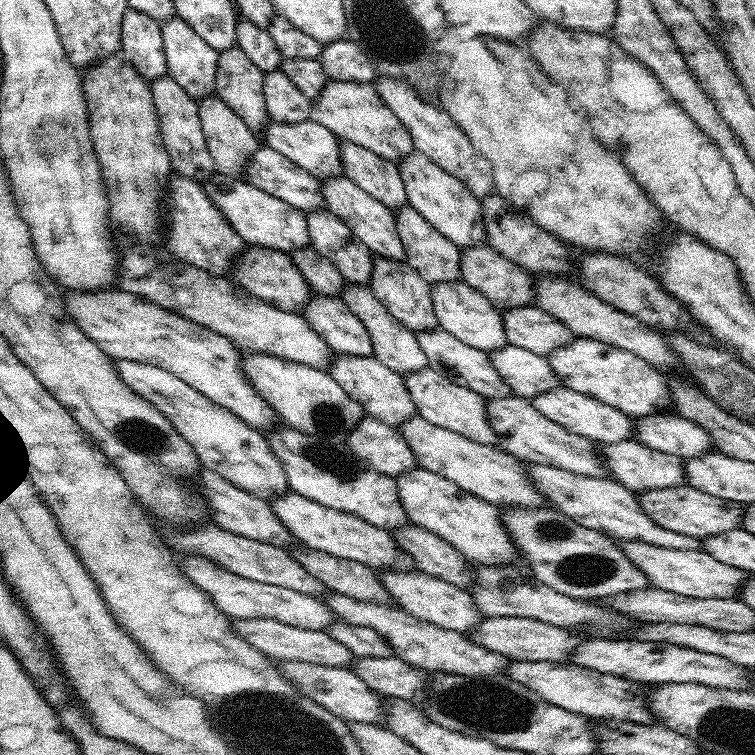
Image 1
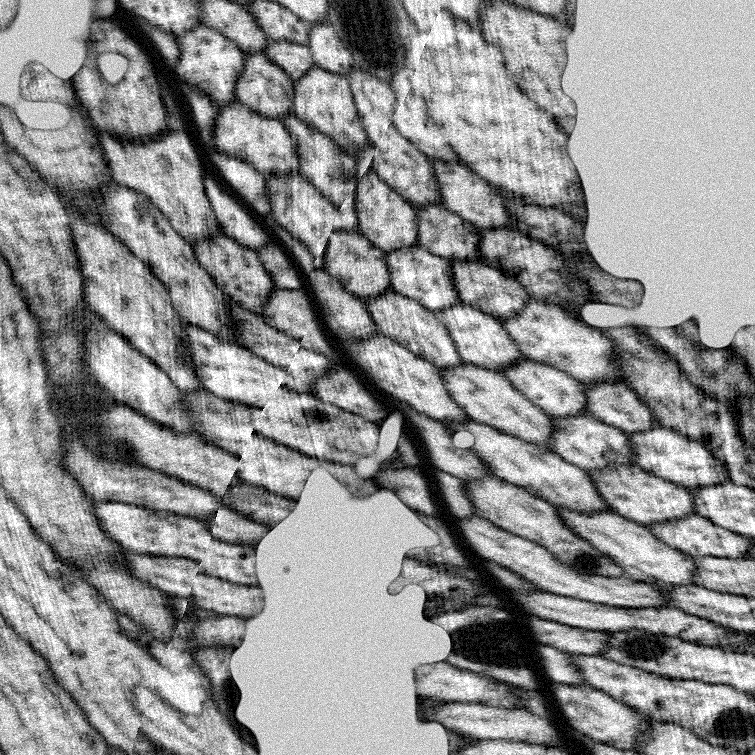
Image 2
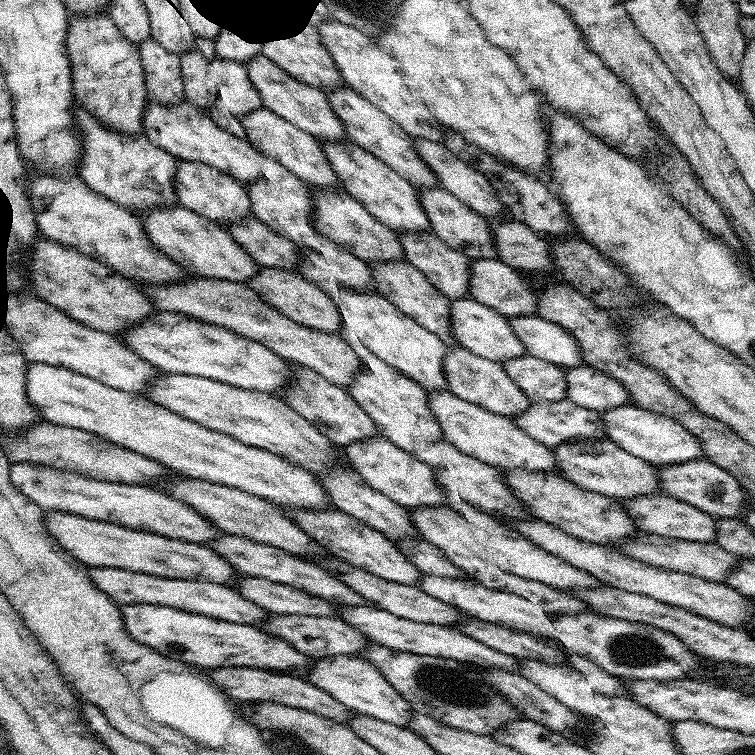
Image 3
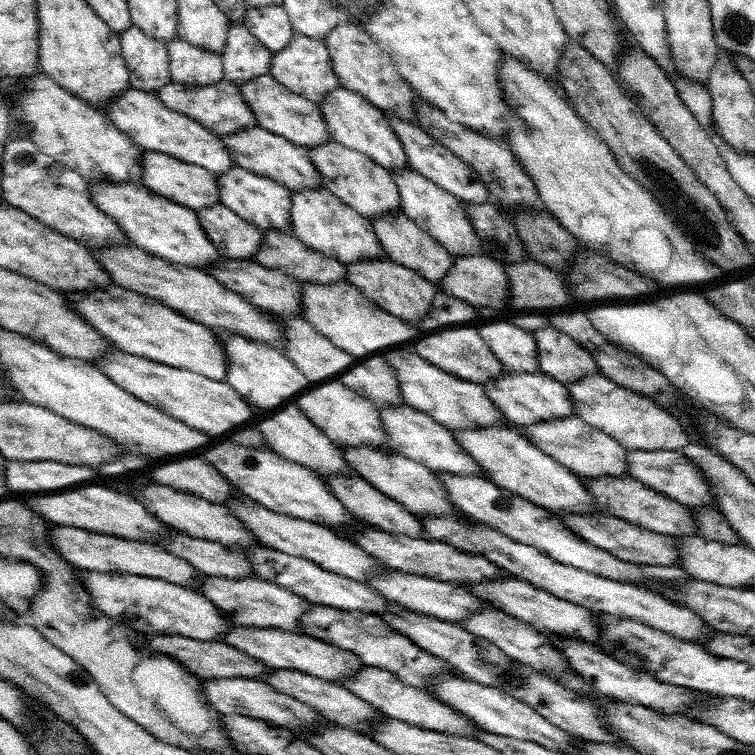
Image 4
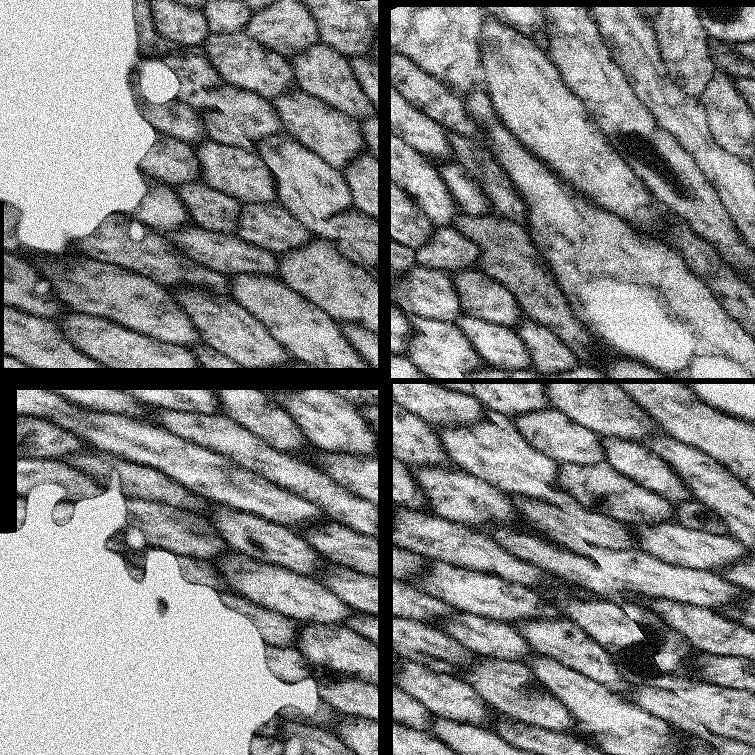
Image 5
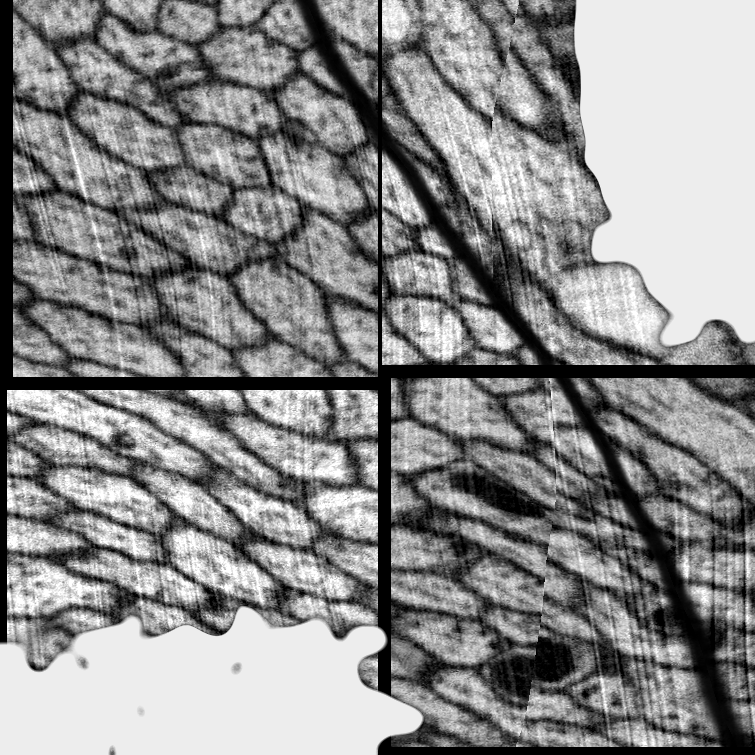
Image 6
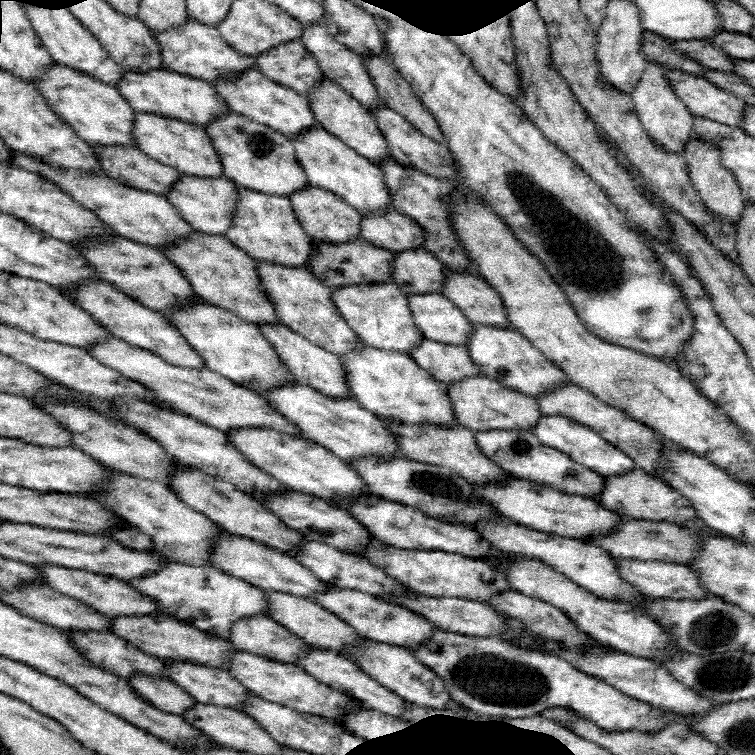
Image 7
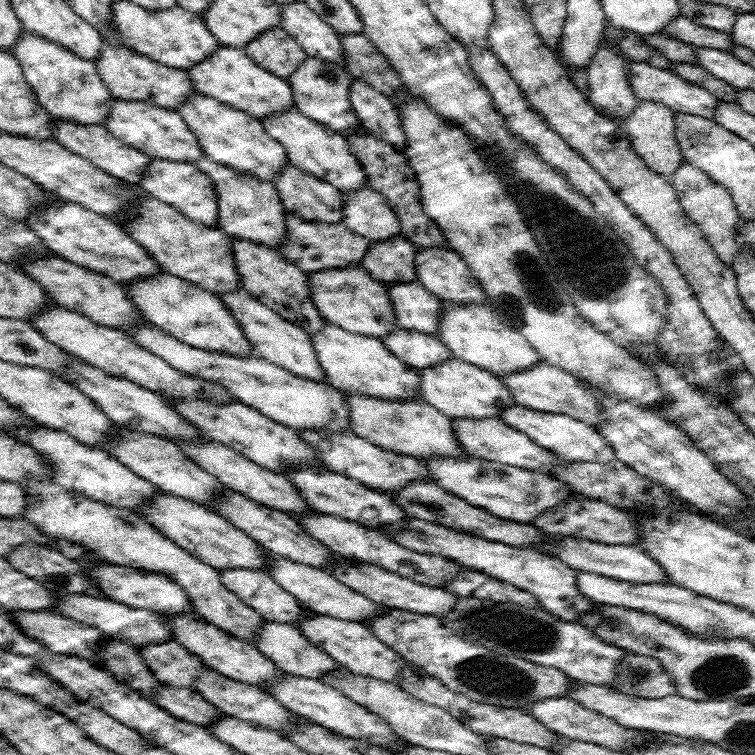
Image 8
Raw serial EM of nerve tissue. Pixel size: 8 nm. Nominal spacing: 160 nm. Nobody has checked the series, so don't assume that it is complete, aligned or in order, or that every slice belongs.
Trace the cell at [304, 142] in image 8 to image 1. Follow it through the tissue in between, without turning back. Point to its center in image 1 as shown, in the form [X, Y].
[463, 312]

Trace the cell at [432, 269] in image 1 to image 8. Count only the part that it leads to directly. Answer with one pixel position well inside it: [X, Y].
[230, 75]

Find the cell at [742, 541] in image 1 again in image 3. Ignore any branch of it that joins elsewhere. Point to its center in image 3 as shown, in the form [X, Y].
[660, 515]

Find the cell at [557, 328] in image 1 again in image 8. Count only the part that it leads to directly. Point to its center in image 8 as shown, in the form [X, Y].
[367, 213]

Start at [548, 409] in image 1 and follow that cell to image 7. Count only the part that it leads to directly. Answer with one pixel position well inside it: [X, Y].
[438, 319]

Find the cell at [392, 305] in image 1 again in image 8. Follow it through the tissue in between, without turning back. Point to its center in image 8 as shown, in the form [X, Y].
[235, 139]

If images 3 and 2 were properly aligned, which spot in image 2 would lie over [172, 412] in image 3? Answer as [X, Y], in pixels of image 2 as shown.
[158, 415]

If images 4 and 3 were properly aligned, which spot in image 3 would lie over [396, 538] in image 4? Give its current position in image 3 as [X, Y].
[409, 564]

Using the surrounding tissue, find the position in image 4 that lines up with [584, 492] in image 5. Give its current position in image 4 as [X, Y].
[573, 487]

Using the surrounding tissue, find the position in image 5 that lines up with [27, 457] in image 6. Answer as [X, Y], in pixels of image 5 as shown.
[32, 468]

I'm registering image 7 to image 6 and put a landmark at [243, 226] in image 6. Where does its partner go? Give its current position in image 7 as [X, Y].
[210, 224]

